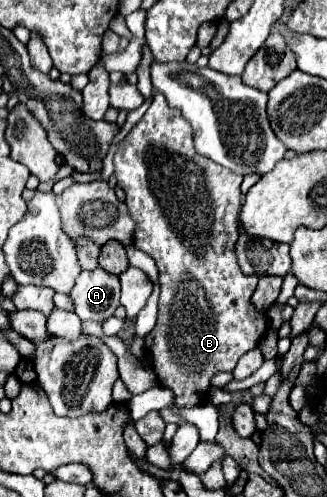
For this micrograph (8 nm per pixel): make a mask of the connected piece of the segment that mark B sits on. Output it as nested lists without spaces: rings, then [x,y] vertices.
[[[158,93],[153,97],[152,104],[143,115],[139,123],[133,127],[133,131],[119,143],[119,149],[115,153],[115,177],[117,177],[117,183],[123,187],[125,191],[125,203],[129,207],[129,213],[131,217],[135,219],[137,223],[137,231],[135,231],[135,241],[133,245],[147,253],[149,257],[153,257],[153,261],[157,263],[157,269],[159,269],[159,285],[161,285],[161,297],[159,297],[159,317],[157,317],[157,325],[153,327],[151,333],[145,335],[145,347],[147,351],[151,353],[151,363],[153,363],[153,371],[157,373],[157,379],[163,387],[171,389],[173,391],[173,403],[175,407],[179,409],[187,409],[187,407],[195,407],[195,405],[203,405],[207,401],[207,391],[211,389],[211,379],[215,377],[215,373],[219,371],[233,371],[239,357],[243,353],[247,353],[249,349],[257,347],[261,337],[265,335],[267,331],[267,315],[259,313],[253,303],[251,303],[251,295],[257,287],[257,277],[247,277],[245,273],[241,273],[241,267],[237,265],[237,255],[235,255],[235,243],[237,243],[237,237],[239,237],[239,223],[237,223],[237,217],[239,217],[239,209],[241,209],[241,191],[239,191],[239,185],[243,181],[241,175],[237,173],[231,173],[229,169],[217,165],[215,161],[209,161],[207,157],[199,155],[195,149],[193,149],[193,131],[191,131],[191,125],[189,121],[185,121],[185,117],[181,117],[181,111],[179,109],[171,109],[167,105],[167,101],[163,94]]]

